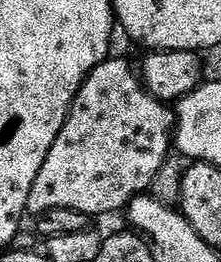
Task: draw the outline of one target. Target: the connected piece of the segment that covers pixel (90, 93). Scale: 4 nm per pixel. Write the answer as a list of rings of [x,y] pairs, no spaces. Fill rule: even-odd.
[[[107,57],[100,65],[96,65],[96,69],[92,69],[92,73],[88,73],[88,77],[82,82],[80,93],[76,93],[76,101],[72,105],[72,109],[68,113],[68,121],[64,121],[64,129],[60,129],[60,137],[56,137],[56,145],[52,145],[52,149],[48,153],[48,157],[44,161],[44,165],[40,169],[40,173],[36,173],[36,181],[32,185],[32,193],[28,193],[27,212],[31,216],[37,217],[46,211],[52,209],[76,209],[80,213],[97,217],[97,215],[106,215],[109,211],[118,211],[129,208],[132,200],[138,195],[145,195],[151,190],[150,186],[154,183],[154,178],[162,171],[162,166],[166,163],[166,154],[172,151],[172,136],[174,134],[174,124],[176,115],[167,104],[160,102],[156,97],[152,97],[152,93],[142,83],[142,76],[126,59],[114,59],[115,57]]]

